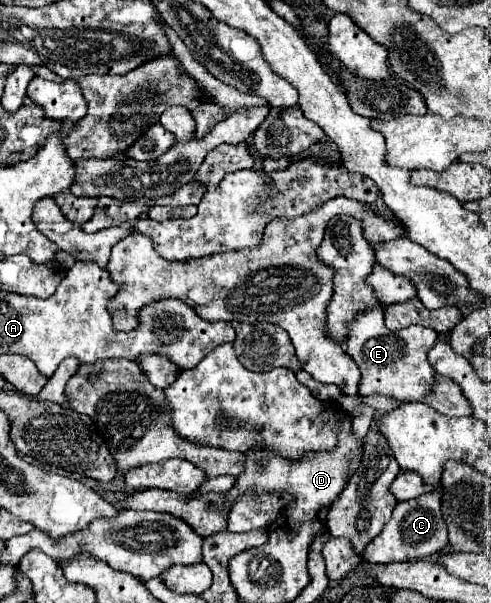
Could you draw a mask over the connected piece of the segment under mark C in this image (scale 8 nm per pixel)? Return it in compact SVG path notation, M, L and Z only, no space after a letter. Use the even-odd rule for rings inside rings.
M439 491L421 495L411 501L397 503L393 509L391 519L383 527L383 531L367 543L365 547L365 561L369 563L395 563L395 561L419 561L431 557L445 549L449 543L447 539L447 525L441 515L441 495Z

